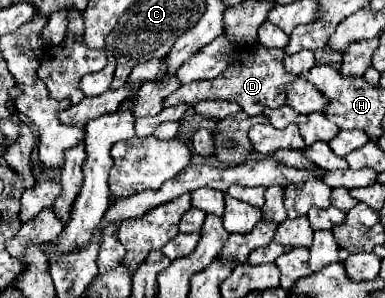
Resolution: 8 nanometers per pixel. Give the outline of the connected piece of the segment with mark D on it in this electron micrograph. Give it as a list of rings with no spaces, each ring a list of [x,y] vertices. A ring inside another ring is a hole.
[[[254,44],[246,50],[246,66],[228,66],[218,78],[214,80],[198,80],[198,82],[190,82],[180,86],[180,90],[176,90],[174,94],[170,94],[164,102],[164,106],[176,106],[176,104],[196,104],[200,100],[230,100],[230,102],[238,102],[240,108],[248,114],[248,116],[256,116],[262,114],[266,108],[278,108],[284,106],[284,86],[288,82],[294,82],[296,76],[284,70],[282,64],[284,58],[284,50],[282,48],[268,48],[262,44]]]

